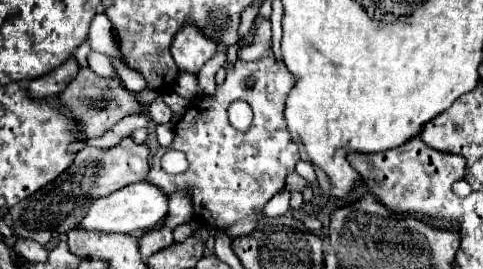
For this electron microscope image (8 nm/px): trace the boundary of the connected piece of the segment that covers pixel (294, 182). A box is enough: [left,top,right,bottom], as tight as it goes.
[286,172,310,192]

